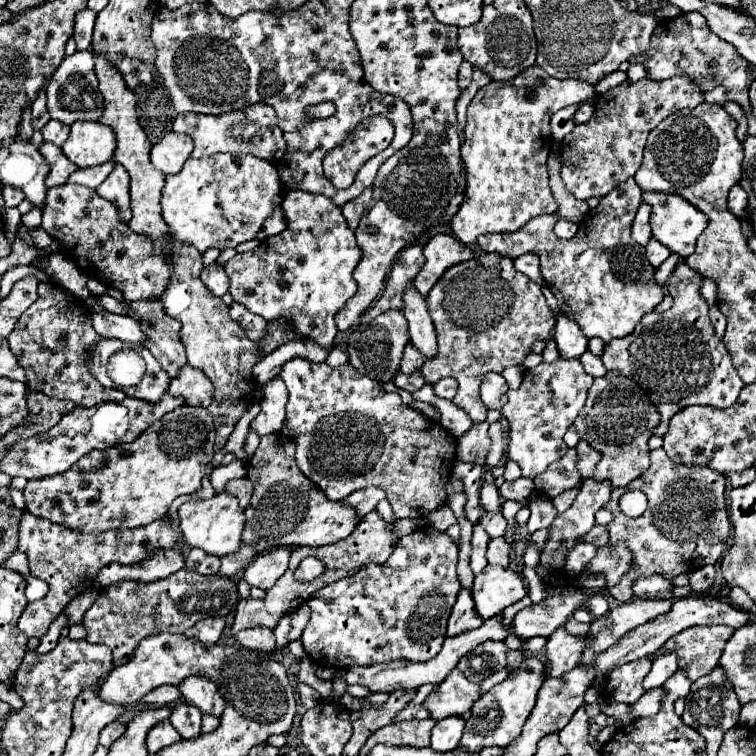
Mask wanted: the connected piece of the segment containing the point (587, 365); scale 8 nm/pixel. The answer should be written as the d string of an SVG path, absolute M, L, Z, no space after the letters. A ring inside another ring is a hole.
M586 350L586 352L580 356L580 362L582 362L584 370L586 370L590 376L604 376L604 374L606 374L604 364L602 364L602 358L600 358L600 356L594 356L590 350Z

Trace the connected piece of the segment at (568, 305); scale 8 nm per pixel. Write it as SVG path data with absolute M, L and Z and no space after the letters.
M630 178L614 188L600 204L586 214L578 224L572 240L562 240L554 234L556 216L536 216L526 226L510 234L484 234L478 244L484 252L518 258L526 252L540 256L542 276L558 300L560 312L566 312L588 338L602 338L610 342L624 338L634 330L646 312L652 312L664 298L662 286L654 280L654 266L646 260L644 246L630 236L632 220L642 202L642 190Z

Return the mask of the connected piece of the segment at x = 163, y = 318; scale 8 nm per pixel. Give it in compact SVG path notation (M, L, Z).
M108 288L106 294L112 296L112 298L116 298L118 302L122 302L128 308L128 314L134 320L138 320L138 324L142 326L142 332L146 336L146 340L142 340L142 346L152 352L152 356L160 362L160 366L168 372L168 376L170 378L178 376L178 368L182 364L186 364L186 352L184 352L182 342L180 342L180 324L178 324L178 320L170 318L164 312L164 306L162 306L160 298L158 300L138 300L138 304L130 304L130 302L122 300L122 292L118 292L118 288Z

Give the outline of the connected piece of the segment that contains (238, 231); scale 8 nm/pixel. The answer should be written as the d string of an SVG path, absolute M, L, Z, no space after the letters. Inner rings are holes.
M214 154L214 156L208 156L208 158L188 158L184 168L174 174L174 176L166 176L166 186L162 190L162 218L166 220L166 224L170 226L170 234L174 236L174 240L178 242L188 242L192 246L198 248L198 252L206 252L208 248L218 248L218 250L226 250L226 248L236 248L238 244L246 242L246 240L254 240L256 234L260 232L264 220L272 214L272 210L282 202L282 186L280 186L280 176L278 176L278 170L274 168L272 162L268 160L260 160L256 156L236 156L236 154Z

